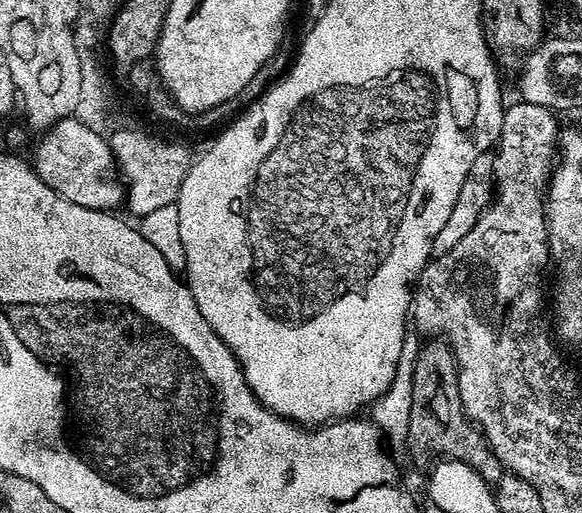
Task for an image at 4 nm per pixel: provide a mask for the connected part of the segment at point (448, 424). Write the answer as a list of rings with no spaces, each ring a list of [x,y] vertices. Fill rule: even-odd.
[[[444,340],[426,342],[429,343],[426,346],[424,343],[418,349],[417,359],[413,365],[411,424],[407,424],[405,441],[407,454],[410,454],[419,465],[426,465],[425,467],[442,456],[451,462],[462,462],[475,468],[475,472],[479,472],[479,476],[483,476],[485,482],[495,484],[501,479],[503,467],[495,452],[491,452],[480,428],[465,414],[463,404],[459,400],[457,357]]]

